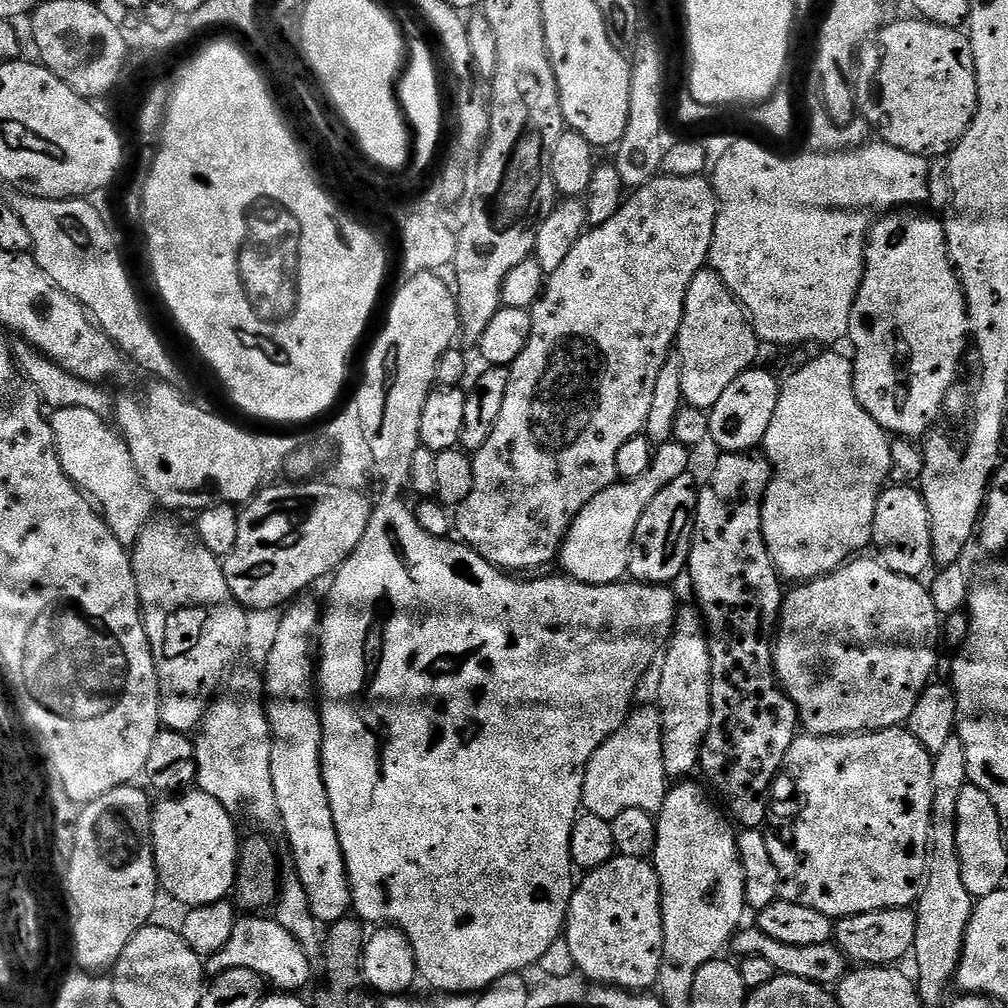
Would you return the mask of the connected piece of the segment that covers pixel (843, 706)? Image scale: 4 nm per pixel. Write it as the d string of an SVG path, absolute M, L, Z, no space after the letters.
M853 558L830 574L820 576L816 580L797 583L793 587L796 589L792 593L789 591L780 605L780 622L772 646L772 662L776 666L776 679L779 685L794 702L799 723L809 736L853 736L856 732L877 732L907 725L910 710L914 710L914 702L918 702L918 698L933 679L936 647L941 647L942 644L942 617L934 606L931 591L925 585L923 588L919 579L890 570L879 559L864 559Z

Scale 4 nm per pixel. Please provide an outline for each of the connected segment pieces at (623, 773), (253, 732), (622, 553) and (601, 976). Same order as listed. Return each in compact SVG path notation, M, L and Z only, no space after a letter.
M633 707L628 713L626 722L590 758L586 766L586 782L582 786L583 811L589 816L597 816L612 821L622 814L622 810L646 810L658 814L662 810L662 802L666 802L666 794L670 787L670 777L666 774L666 766L662 758L662 742L664 741L664 722L659 707Z
M237 667L231 671L226 682L228 688L222 698L213 699L204 711L200 722L196 746L196 784L199 791L210 794L233 816L243 809L267 839L273 844L278 865L278 895L274 904L274 919L289 930L302 946L302 952L314 972L325 966L324 936L319 924L309 909L305 886L298 878L293 860L292 847L286 838L286 826L274 795L273 774L270 758L273 754L273 738L270 730L266 702L263 695L263 677L250 668Z
M669 442L659 445L655 449L652 464L646 470L646 474L642 474L633 480L620 480L610 485L606 490L602 490L602 494L594 494L594 498L590 498L590 502L586 502L586 506L582 506L578 518L574 518L570 530L564 536L564 544L560 547L558 557L558 564L564 567L561 568L563 575L570 576L573 580L583 584L621 583L628 576L628 563L630 562L630 550L634 542L634 530L638 530L638 522L642 518L646 506L650 506L650 502L654 502L658 490L662 490L674 478L685 475L689 471L688 456L690 456L690 449L685 444Z
M619 854L600 868L591 869L584 881L575 885L568 907L566 939L573 954L575 971L600 986L648 990L655 985L664 949L664 919L660 905L660 879L648 860Z

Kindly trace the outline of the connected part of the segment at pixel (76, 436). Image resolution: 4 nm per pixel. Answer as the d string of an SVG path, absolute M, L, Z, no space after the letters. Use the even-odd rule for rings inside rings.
M58 409L51 413L50 423L62 470L96 505L118 542L126 546L135 544L141 530L153 519L154 501L138 474L138 466L134 466L134 458L130 458L128 443L111 423L88 409Z

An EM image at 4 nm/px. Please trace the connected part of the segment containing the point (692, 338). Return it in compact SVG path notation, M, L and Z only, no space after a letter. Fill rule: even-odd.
M699 272L686 290L682 326L676 335L675 355L682 358L683 403L690 408L710 410L730 382L757 363L762 341L752 328L748 313L740 307L732 291L717 272Z

